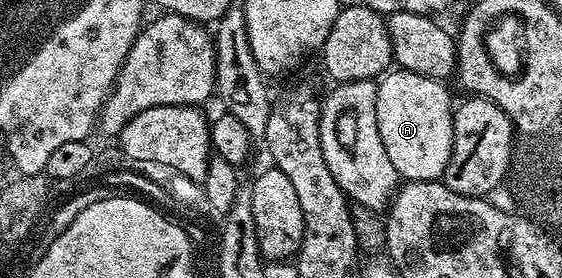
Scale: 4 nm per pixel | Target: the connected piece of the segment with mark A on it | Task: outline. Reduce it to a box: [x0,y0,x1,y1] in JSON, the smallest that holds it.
[376,69,454,181]

